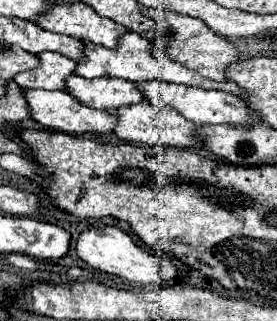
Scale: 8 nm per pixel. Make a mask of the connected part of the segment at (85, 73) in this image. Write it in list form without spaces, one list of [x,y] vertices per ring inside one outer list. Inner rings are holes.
[[[126,33],[124,37],[120,37],[118,47],[116,49],[106,49],[102,45],[92,45],[92,43],[84,43],[88,45],[88,59],[78,61],[76,67],[76,75],[86,77],[86,79],[96,79],[96,77],[118,77],[118,79],[126,79],[126,81],[154,81],[154,79],[162,79],[168,83],[182,83],[182,85],[190,85],[190,87],[202,87],[202,89],[216,89],[216,91],[226,91],[232,95],[240,95],[244,93],[242,87],[238,87],[234,81],[212,81],[208,77],[202,77],[200,73],[184,67],[182,63],[170,59],[170,57],[158,57],[154,51],[154,41],[138,35],[138,33]],[[134,43],[138,43],[134,47]]]

